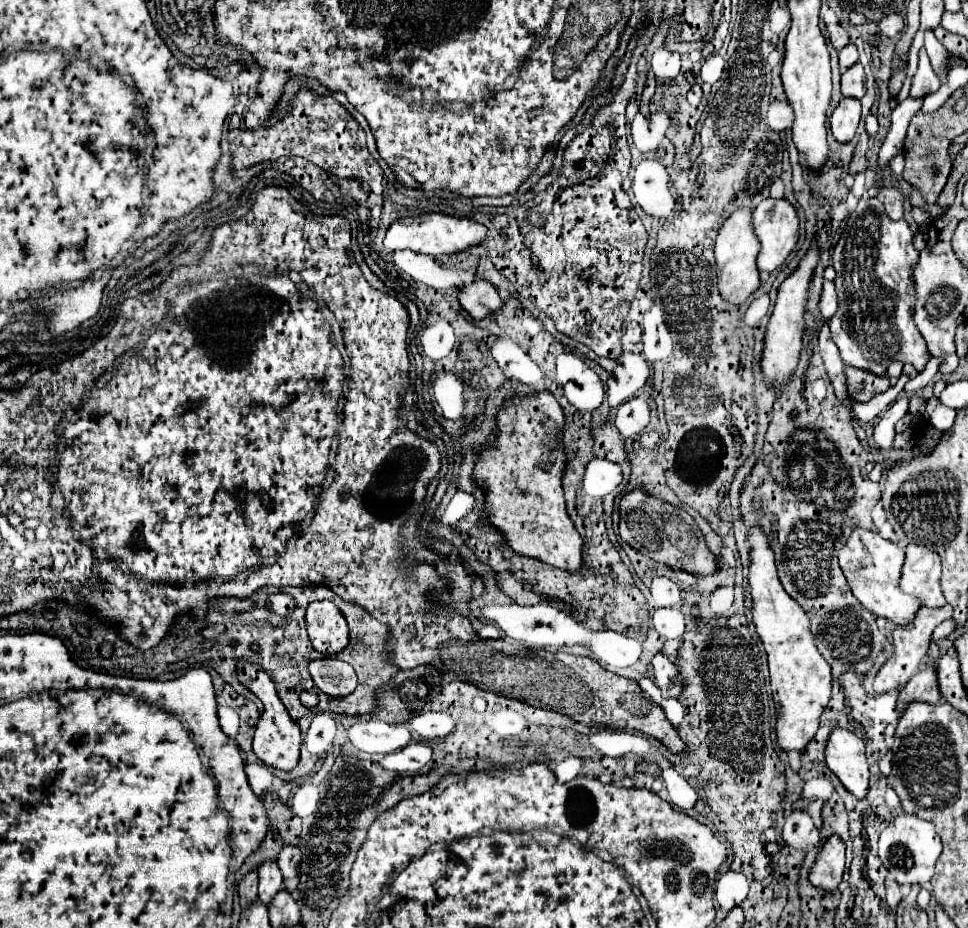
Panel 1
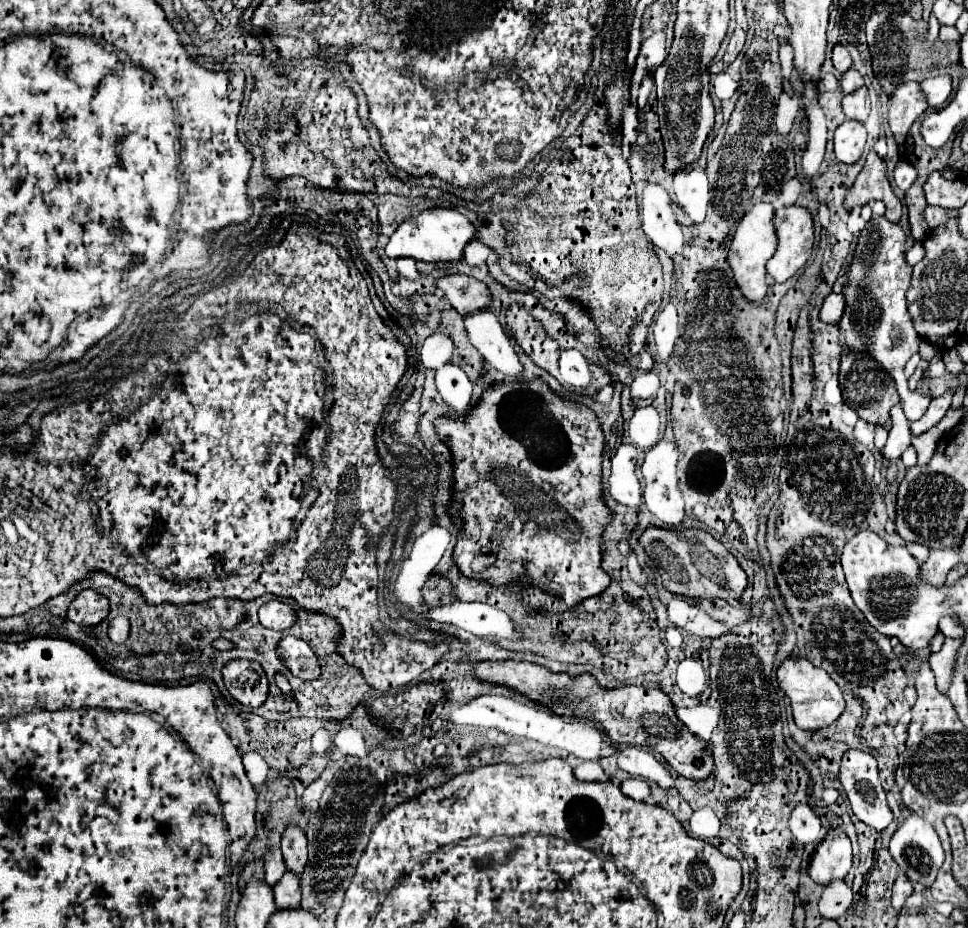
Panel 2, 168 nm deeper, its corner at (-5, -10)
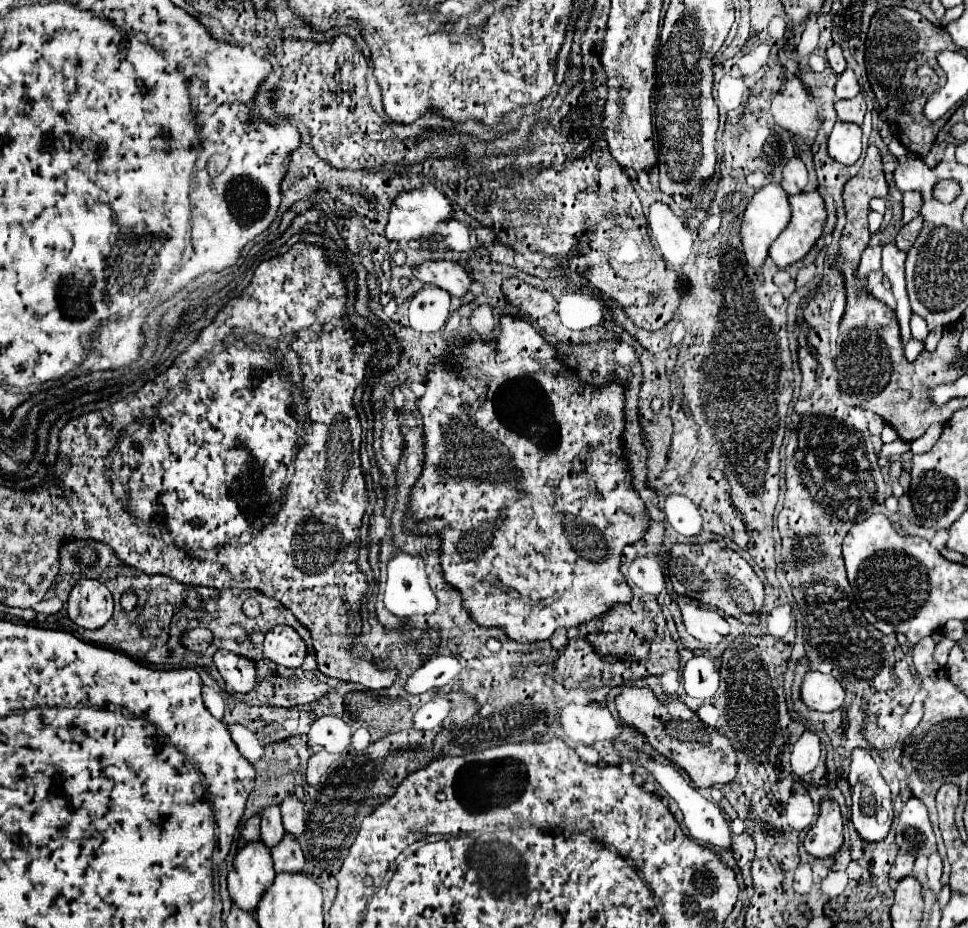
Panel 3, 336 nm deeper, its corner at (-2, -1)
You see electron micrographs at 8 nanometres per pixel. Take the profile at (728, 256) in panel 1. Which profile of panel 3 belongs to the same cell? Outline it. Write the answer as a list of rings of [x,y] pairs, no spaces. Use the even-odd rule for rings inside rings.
[[[767,183],[753,195],[753,199],[747,203],[747,209],[741,221],[741,243],[743,243],[743,253],[749,267],[759,269],[765,263],[771,243],[783,233],[789,219],[791,219],[791,209],[787,203],[787,193],[781,189],[781,185]]]

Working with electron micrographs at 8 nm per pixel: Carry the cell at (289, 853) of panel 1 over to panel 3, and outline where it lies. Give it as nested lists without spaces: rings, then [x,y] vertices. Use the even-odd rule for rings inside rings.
[[[287,797],[281,805],[281,821],[285,827],[285,833],[291,837],[301,837],[303,829],[305,829],[305,821],[303,821],[303,803],[297,801],[295,797]]]

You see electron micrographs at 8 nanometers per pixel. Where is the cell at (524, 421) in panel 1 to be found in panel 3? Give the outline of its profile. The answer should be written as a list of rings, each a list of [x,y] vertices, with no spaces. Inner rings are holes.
[[[509,315],[501,317],[501,335],[491,341],[471,341],[463,343],[461,339],[455,339],[457,355],[463,355],[465,359],[459,359],[453,367],[433,367],[427,379],[427,393],[419,399],[419,409],[423,415],[423,429],[425,429],[425,465],[423,475],[413,487],[411,495],[411,511],[415,513],[415,519],[407,519],[405,525],[413,533],[427,533],[433,531],[441,537],[441,567],[445,573],[445,581],[461,591],[463,605],[469,611],[469,615],[481,623],[481,625],[495,625],[505,629],[507,637],[531,643],[549,639],[555,629],[559,627],[575,627],[579,623],[585,623],[605,611],[609,611],[617,601],[627,603],[631,601],[633,593],[629,585],[625,583],[623,575],[619,573],[619,557],[621,547],[641,539],[643,531],[647,529],[649,517],[645,515],[645,505],[639,499],[639,495],[633,491],[632,474],[628,465],[625,465],[619,449],[621,431],[623,431],[623,387],[617,381],[609,381],[603,391],[591,389],[591,385],[581,383],[571,371],[565,371],[563,365],[555,359],[555,349],[547,345],[539,331],[533,329],[525,319],[513,319]]]

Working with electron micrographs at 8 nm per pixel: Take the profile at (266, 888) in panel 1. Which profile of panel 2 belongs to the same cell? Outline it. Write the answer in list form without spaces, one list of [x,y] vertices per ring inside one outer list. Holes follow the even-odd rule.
[[[272,846],[264,852],[264,868],[266,868],[266,882],[274,886],[278,878],[282,878],[282,874],[286,872],[286,864],[284,864],[280,846]]]

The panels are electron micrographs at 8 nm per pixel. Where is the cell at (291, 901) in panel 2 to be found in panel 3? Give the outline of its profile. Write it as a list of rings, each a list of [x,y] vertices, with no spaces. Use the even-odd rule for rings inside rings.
[[[285,835],[285,839],[271,851],[271,857],[273,857],[275,873],[299,873],[299,871],[303,871],[303,865],[305,865],[303,851],[301,851],[299,843],[289,835]]]

